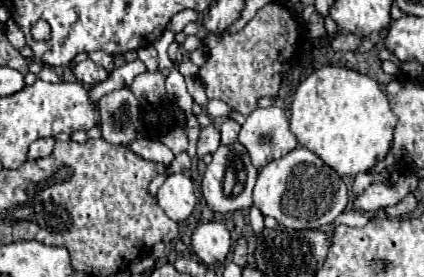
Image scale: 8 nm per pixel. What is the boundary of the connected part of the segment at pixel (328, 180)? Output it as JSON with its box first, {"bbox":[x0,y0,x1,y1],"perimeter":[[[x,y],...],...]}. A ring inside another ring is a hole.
{"bbox":[254,147,348,229],"perimeter":[[[296,147],[260,171],[254,187],[254,205],[262,211],[262,215],[274,217],[286,229],[320,229],[330,225],[346,209],[348,189],[342,177],[332,171],[318,155],[306,147]]]}

